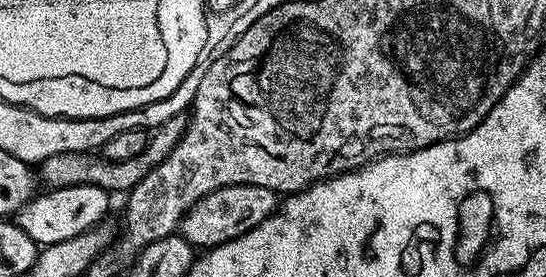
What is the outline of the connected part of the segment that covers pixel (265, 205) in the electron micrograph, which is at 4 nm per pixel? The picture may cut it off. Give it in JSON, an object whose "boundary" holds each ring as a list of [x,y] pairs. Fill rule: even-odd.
{"boundary":[[[257,185],[222,187],[197,201],[197,205],[187,211],[187,216],[179,224],[178,234],[188,239],[196,249],[210,249],[225,241],[233,241],[249,233],[249,229],[261,225],[261,221],[270,217],[280,202],[280,196],[276,192]]]}

